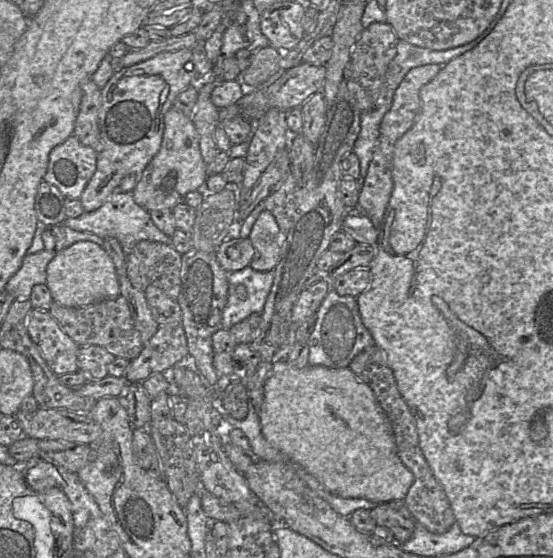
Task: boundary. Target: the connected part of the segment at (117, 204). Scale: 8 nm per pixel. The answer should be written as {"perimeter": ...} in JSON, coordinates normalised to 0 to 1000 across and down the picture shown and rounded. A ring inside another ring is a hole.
{"perimeter":[[[208,339],[193,360],[175,376],[152,380],[139,391],[119,391],[112,401],[137,414],[163,416],[181,427],[208,427],[221,441],[228,461],[237,453],[241,443],[255,430],[284,432],[309,437],[309,428],[277,400],[269,380],[248,366],[239,344],[221,344]]]}

